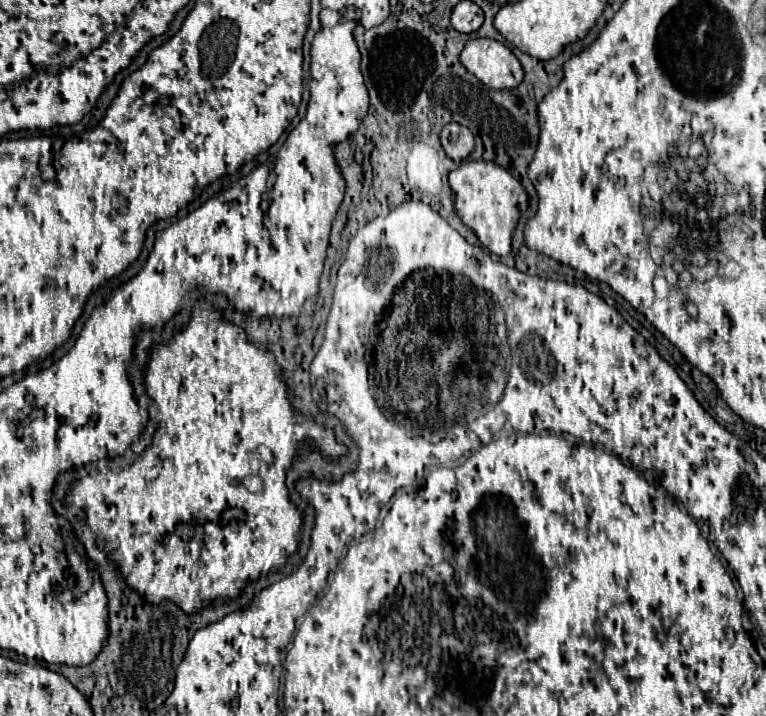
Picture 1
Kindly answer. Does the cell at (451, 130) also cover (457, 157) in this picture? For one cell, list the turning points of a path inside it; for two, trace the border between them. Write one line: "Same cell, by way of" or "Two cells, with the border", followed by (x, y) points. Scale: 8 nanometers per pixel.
Same cell, by way of (454, 143)

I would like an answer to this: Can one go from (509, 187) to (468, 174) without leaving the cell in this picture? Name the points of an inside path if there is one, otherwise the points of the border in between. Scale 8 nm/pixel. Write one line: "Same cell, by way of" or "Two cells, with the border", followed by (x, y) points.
Same cell, by way of (484, 182)

